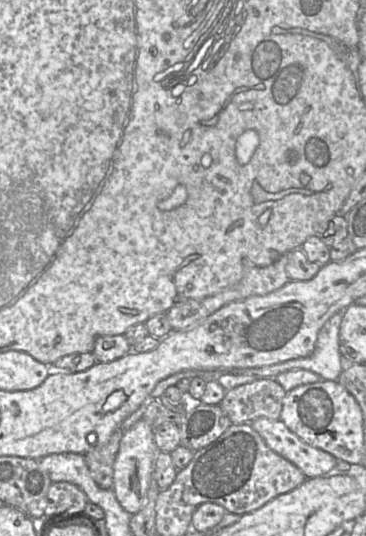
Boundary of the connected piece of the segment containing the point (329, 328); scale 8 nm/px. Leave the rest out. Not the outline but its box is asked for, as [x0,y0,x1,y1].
[278,312,343,381]

